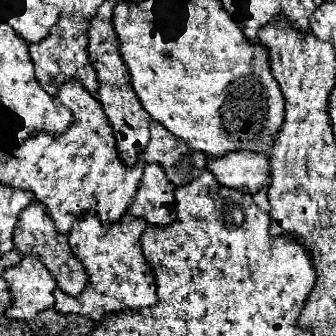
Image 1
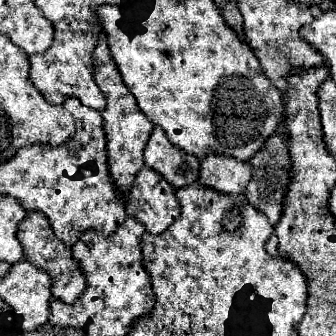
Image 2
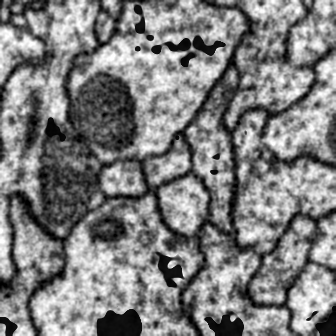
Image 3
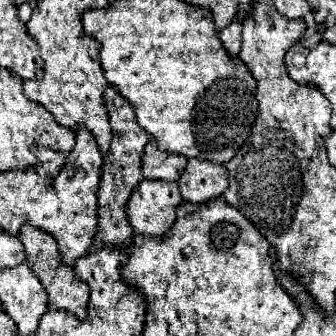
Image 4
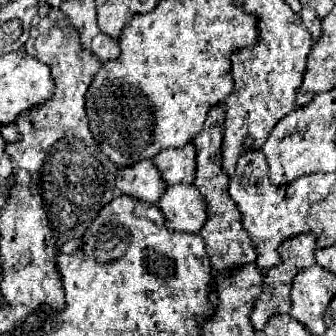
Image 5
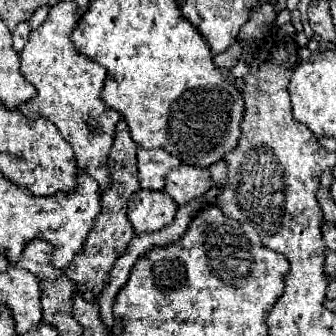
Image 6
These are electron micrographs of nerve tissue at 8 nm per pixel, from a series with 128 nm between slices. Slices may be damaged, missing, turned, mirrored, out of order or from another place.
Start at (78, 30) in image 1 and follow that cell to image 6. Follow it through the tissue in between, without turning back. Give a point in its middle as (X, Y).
(69, 86)

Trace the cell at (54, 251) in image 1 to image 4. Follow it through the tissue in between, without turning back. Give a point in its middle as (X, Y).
(65, 291)

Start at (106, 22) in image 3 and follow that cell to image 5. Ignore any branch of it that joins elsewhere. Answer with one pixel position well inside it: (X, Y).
(105, 49)

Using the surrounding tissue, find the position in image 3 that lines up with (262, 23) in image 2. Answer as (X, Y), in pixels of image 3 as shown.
(73, 23)

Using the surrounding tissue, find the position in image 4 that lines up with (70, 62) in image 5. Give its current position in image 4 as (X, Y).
(265, 62)

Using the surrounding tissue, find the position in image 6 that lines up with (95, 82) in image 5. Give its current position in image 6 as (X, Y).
(240, 82)

